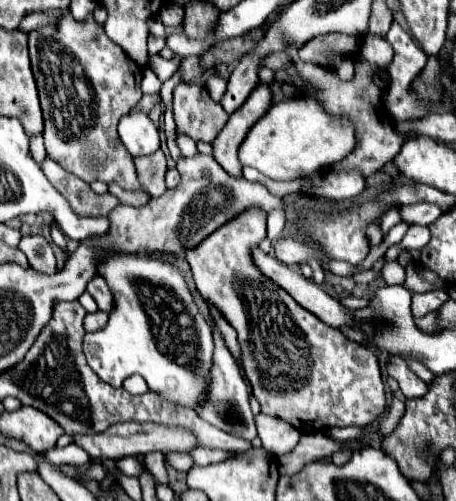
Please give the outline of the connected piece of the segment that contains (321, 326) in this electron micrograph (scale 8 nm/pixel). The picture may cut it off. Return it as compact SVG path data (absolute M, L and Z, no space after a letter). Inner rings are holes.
M247 210L245 214L237 214L233 222L217 228L187 254L199 294L211 300L237 330L241 364L253 388L253 396L261 404L261 412L291 422L301 434L321 432L335 424L367 428L385 410L385 386L375 352L365 344L347 340L337 328L321 322L315 314L299 306L283 288L279 288L255 268L251 260L251 248L257 246L265 236L267 214L261 210Z

